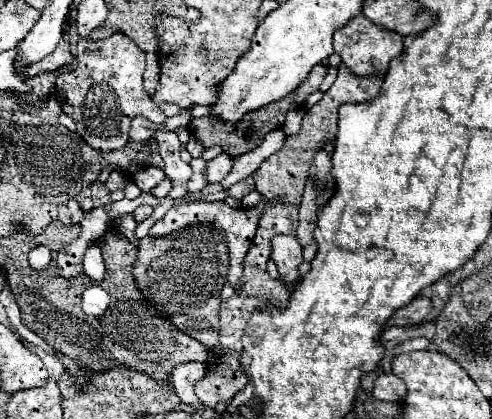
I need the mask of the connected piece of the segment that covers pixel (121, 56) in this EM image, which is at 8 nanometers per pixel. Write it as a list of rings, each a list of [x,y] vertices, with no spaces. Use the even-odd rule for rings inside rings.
[[[115,33],[101,41],[83,41],[77,43],[77,69],[61,73],[57,77],[55,97],[59,99],[63,111],[77,123],[77,133],[95,149],[95,151],[115,151],[121,149],[129,139],[129,125],[135,115],[145,115],[151,121],[165,121],[165,113],[155,107],[151,97],[143,89],[143,71],[145,71],[145,53],[123,33]]]

